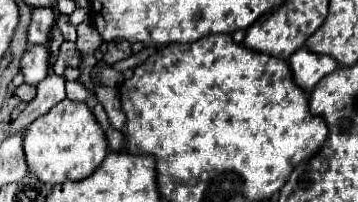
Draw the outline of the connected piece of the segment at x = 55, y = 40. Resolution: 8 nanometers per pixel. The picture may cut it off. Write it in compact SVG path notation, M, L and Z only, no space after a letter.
M52 26L52 36L50 36L50 64L54 64L56 62L56 58L58 58L58 48L60 48L60 44L64 42L64 38L62 38L62 34L60 34L60 30L58 30L58 26Z

